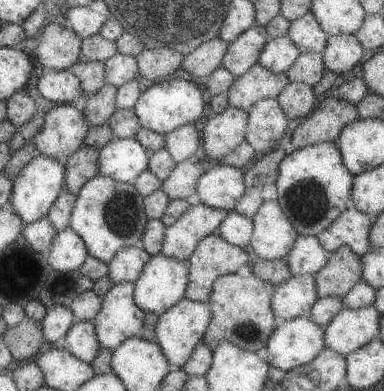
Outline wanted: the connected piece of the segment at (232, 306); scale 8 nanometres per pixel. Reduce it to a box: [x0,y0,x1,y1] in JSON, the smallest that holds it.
[202,272,275,352]

